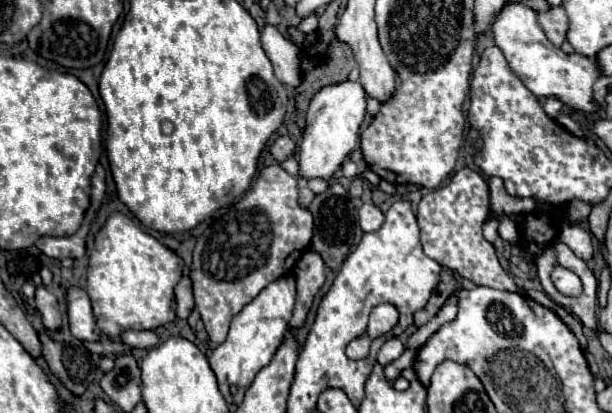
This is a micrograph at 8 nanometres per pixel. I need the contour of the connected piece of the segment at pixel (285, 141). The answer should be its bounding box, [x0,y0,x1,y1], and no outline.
[270,137,296,163]

